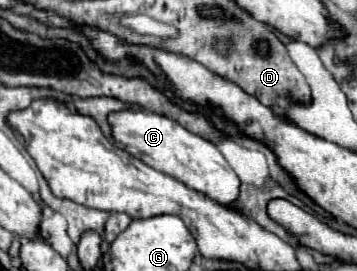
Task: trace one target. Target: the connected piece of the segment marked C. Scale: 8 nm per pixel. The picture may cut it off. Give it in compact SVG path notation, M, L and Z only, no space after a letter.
M141 108L119 110L119 114L111 114L111 118L107 118L107 122L111 124L113 144L119 146L121 150L127 150L131 156L139 158L147 166L181 180L189 188L207 194L209 198L217 200L219 204L231 206L235 202L241 182L213 142L189 132L179 122L175 122L163 114L147 112Z

